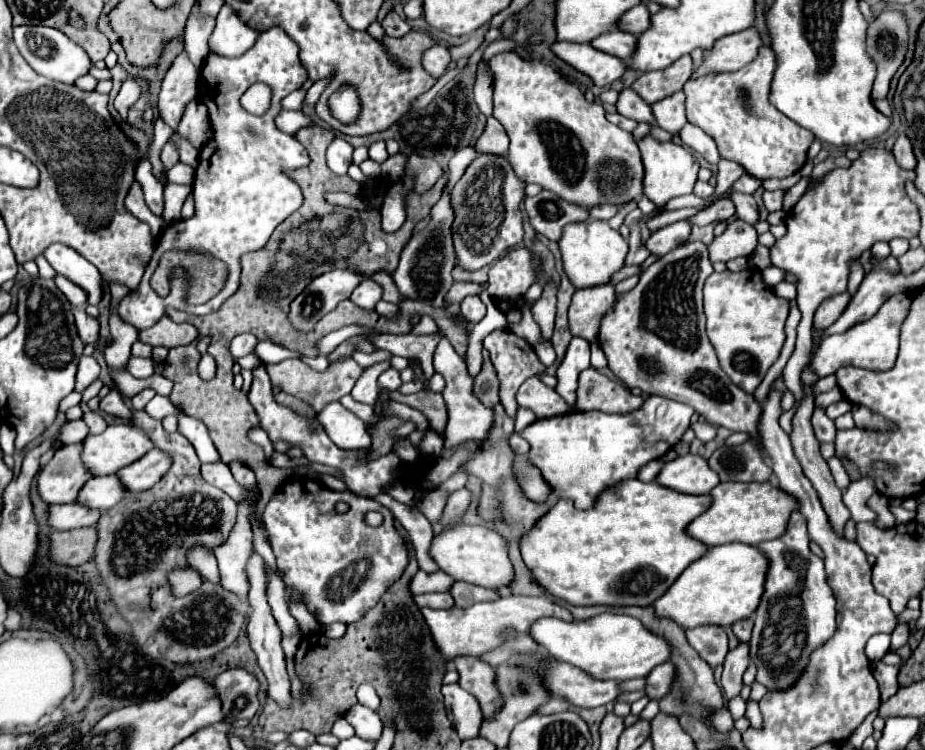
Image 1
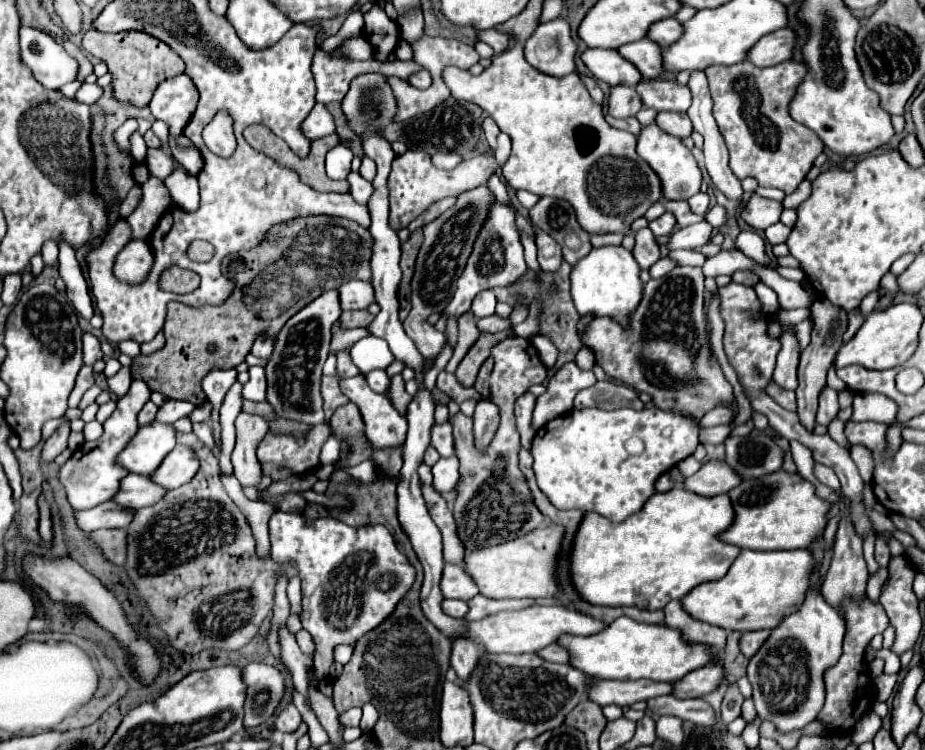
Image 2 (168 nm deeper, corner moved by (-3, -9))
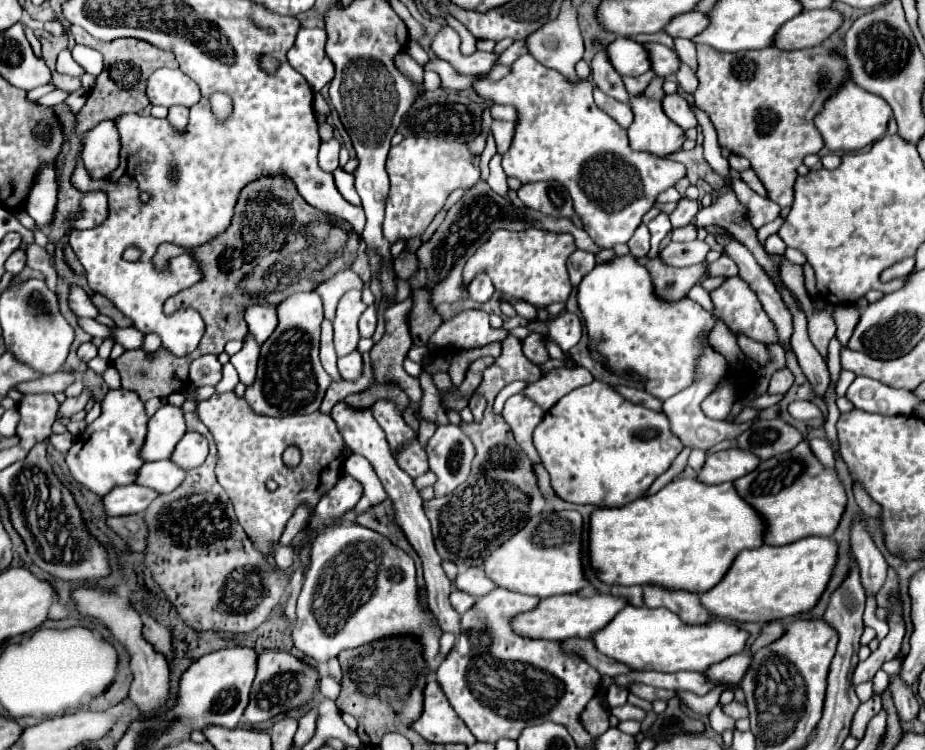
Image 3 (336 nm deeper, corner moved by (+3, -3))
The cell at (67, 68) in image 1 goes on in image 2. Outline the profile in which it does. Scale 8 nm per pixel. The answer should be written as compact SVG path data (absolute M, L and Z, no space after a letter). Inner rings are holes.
M21 28L21 62L45 88L59 90L77 76L77 62L49 34L35 28Z

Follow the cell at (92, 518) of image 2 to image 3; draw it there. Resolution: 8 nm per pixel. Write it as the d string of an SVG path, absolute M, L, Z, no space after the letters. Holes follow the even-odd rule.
M137 484L119 486L113 488L109 494L103 496L103 510L107 516L129 516L139 514L155 500L157 492L151 492L149 488L139 488Z

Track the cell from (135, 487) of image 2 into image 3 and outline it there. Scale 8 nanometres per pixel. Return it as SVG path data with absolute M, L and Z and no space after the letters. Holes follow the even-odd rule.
M159 460L159 462L147 462L139 468L135 484L155 490L157 494L167 494L173 488L177 488L185 478L185 470L171 464L171 460Z

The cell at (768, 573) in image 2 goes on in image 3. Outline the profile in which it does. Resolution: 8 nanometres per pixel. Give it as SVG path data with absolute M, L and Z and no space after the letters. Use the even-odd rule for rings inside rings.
M803 538L793 544L775 548L775 546L759 546L755 550L743 550L723 576L723 580L707 590L701 596L701 606L707 608L711 614L715 614L721 620L733 620L733 622L771 622L771 620L781 620L789 616L797 616L801 612L811 610L821 592L825 590L833 564L837 560L837 544L831 538Z

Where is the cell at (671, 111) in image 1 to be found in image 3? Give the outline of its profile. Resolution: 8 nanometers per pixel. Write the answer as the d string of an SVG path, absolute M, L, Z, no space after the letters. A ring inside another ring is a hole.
M671 94L663 98L663 112L667 114L669 120L673 120L677 126L681 126L683 130L689 128L697 128L697 120L695 114L689 108L689 102L681 96L681 94Z

